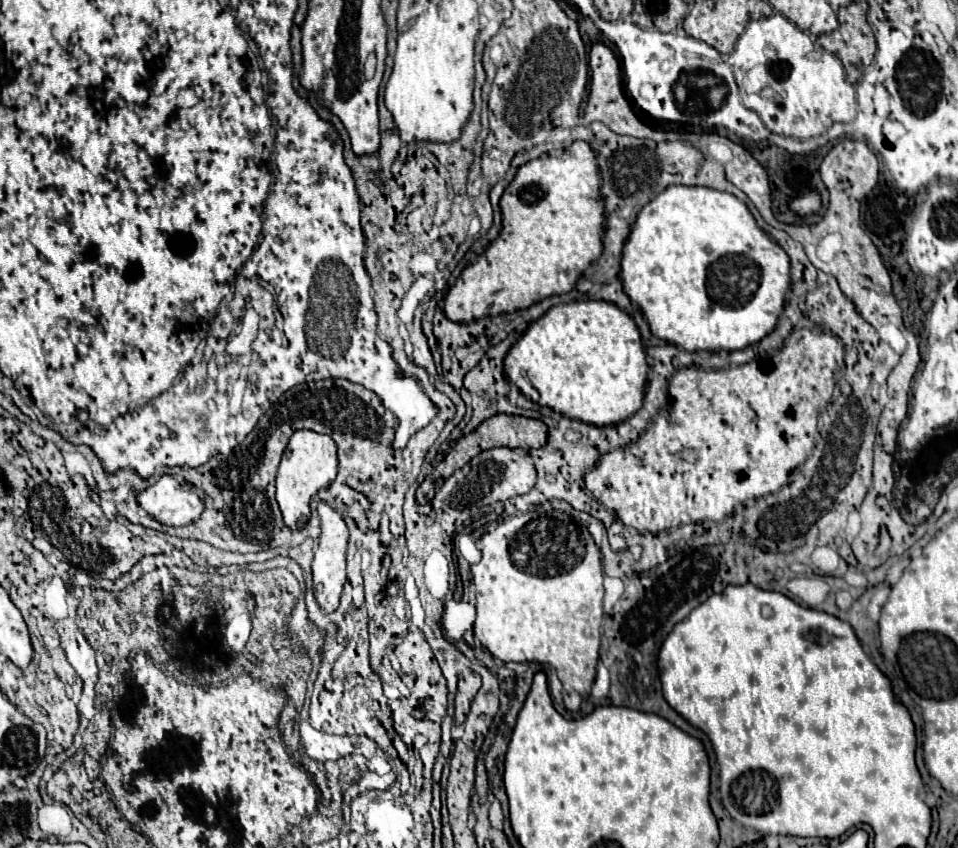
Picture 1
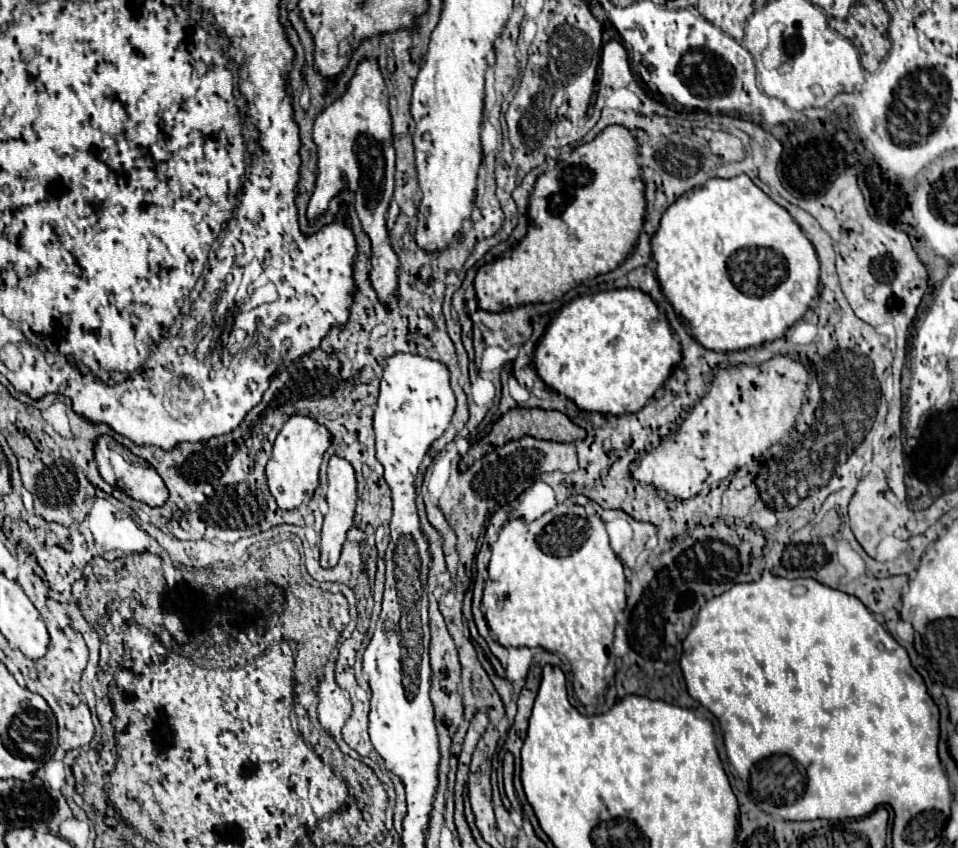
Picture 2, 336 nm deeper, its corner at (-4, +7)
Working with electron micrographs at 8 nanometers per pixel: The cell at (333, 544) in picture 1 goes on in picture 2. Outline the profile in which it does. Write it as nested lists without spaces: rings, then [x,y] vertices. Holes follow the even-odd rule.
[[[333,456],[329,460],[329,470],[327,470],[327,478],[329,478],[329,490],[327,490],[327,504],[329,504],[329,512],[325,514],[325,522],[323,522],[323,534],[321,534],[321,566],[323,568],[333,568],[339,562],[341,556],[341,548],[347,540],[347,532],[351,530],[353,524],[353,514],[355,514],[355,502],[357,502],[357,484],[355,484],[355,470],[353,466],[343,460]]]

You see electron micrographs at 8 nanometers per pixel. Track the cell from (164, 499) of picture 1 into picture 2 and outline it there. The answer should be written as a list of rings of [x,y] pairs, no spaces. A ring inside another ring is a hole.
[[[101,436],[95,444],[95,460],[99,466],[99,472],[103,476],[103,480],[107,484],[111,484],[117,490],[123,490],[127,496],[141,500],[149,506],[163,506],[169,498],[169,488],[165,486],[163,478],[155,472],[155,468],[151,468],[151,464],[147,464],[145,460],[141,460],[139,456],[135,456],[131,450],[127,450],[123,444],[115,442],[111,436]]]

